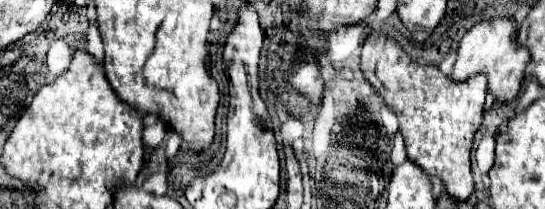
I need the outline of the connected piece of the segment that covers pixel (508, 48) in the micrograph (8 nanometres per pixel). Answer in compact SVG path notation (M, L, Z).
M493 17L489 21L477 23L473 29L469 29L459 47L457 47L457 61L451 71L453 81L467 81L473 75L485 75L487 77L487 89L495 97L495 103L505 105L511 103L519 91L525 77L525 69L529 65L529 53L527 49L519 47L515 41L517 29L513 27L513 21L509 17Z

